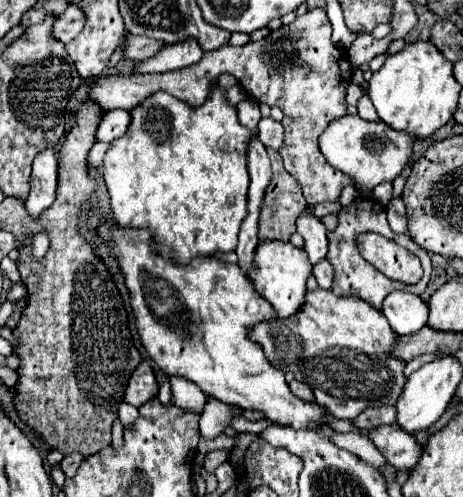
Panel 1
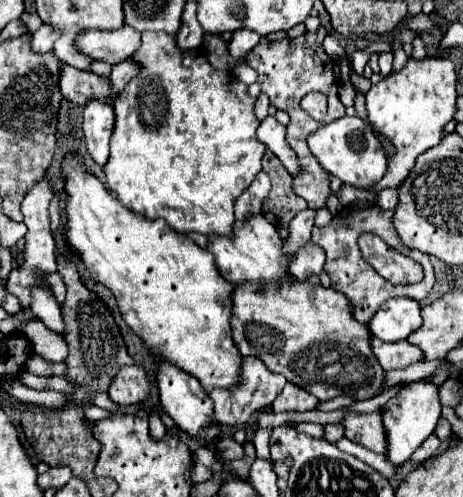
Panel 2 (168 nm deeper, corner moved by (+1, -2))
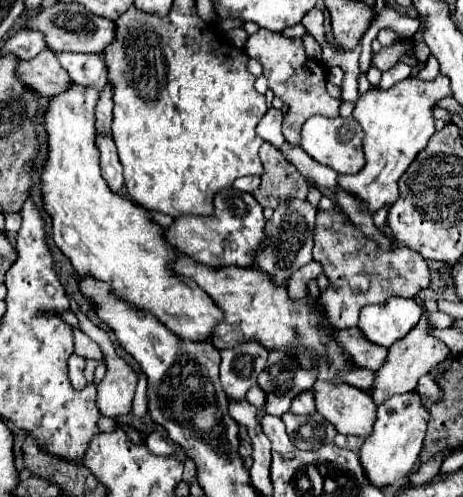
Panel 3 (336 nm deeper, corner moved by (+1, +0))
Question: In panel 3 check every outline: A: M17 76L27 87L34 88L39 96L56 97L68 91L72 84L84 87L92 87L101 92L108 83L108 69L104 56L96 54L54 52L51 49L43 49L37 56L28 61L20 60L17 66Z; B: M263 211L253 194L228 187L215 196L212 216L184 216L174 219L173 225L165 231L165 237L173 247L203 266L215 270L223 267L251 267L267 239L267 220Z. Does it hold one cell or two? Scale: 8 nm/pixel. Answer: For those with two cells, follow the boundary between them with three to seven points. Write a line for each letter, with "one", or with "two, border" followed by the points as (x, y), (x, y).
A: two, border (54, 52), (53, 54), (56, 59), (74, 83)
B: one

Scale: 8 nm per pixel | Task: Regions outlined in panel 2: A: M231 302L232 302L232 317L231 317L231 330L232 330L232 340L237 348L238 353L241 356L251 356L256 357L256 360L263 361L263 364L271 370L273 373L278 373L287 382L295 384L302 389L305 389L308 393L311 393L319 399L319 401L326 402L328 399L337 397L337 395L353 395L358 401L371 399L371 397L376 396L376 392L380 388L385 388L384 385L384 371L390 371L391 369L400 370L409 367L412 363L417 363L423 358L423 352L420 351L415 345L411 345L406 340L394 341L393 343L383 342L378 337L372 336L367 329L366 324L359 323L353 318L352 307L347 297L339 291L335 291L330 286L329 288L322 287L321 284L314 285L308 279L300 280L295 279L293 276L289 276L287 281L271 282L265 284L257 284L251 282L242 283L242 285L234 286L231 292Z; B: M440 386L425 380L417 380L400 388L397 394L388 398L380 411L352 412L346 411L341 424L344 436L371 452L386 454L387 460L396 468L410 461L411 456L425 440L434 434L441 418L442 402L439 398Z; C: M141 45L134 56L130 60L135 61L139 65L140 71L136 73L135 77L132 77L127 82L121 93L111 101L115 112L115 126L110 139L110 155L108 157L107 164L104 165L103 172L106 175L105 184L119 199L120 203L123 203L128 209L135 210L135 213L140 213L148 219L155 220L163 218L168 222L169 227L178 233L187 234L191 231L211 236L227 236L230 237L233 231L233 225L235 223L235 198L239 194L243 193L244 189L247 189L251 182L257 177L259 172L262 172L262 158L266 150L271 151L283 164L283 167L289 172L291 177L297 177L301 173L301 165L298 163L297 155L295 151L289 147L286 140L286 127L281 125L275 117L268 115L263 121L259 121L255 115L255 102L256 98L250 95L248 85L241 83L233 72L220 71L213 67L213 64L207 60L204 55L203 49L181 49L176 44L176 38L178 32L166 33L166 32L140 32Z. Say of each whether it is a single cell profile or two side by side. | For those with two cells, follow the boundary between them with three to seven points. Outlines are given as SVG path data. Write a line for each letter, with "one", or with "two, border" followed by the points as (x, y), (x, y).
A: two, border (372, 336), (369, 339), (370, 349), (384, 370)
B: two, border (380, 411), (386, 439), (386, 453)
C: two, border (260, 122), (255, 134), (265, 145), (266, 149)

